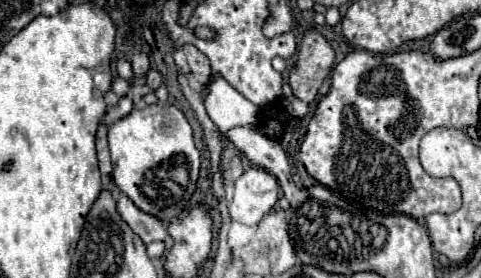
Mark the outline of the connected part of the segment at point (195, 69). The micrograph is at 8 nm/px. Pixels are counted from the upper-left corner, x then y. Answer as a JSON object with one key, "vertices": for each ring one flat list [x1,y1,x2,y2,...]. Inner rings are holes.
{"vertices":[[184,45,182,47,186,59,188,59,188,67,190,67,190,75,201,84,206,84,211,75,211,66,208,58,194,49,194,45]]}

